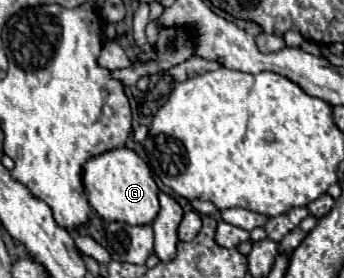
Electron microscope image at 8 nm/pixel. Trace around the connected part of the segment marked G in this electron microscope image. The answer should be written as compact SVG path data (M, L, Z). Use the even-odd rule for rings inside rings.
M128 147L106 151L84 165L84 189L92 209L104 221L120 221L128 225L148 225L160 211L158 185L148 165Z

